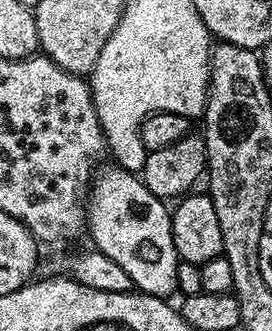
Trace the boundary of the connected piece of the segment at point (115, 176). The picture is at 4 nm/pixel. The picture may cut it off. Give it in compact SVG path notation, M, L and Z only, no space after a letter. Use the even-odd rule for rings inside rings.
M116 164L109 170L101 169L90 186L86 203L86 234L92 237L91 245L101 250L114 264L119 264L122 272L130 276L133 287L141 294L167 299L176 290L176 273L182 269L178 252L174 248L172 235L172 210L169 203L150 192L139 177L128 170L121 170Z

